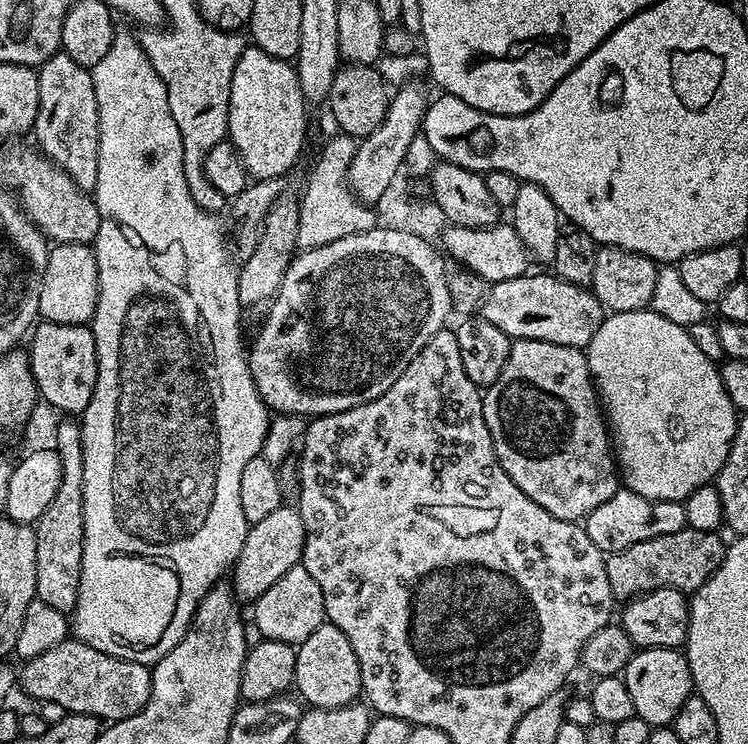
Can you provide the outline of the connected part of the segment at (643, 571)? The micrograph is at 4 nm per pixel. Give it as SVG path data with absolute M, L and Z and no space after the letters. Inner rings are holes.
M686 526L674 534L650 538L646 542L638 542L621 552L611 553L606 559L606 578L610 578L610 590L613 597L617 601L627 602L634 596L642 595L643 592L659 588L677 588L685 594L697 592L712 577L714 570L720 568L726 547L726 540L723 540L720 535L719 531L707 532Z

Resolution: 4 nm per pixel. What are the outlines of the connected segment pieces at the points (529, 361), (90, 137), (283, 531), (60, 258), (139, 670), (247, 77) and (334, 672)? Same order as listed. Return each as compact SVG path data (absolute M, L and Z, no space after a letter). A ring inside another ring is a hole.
M541 340L515 341L502 374L498 374L482 399L486 430L490 430L502 470L506 470L514 486L518 486L526 498L538 502L542 510L554 514L554 518L580 522L594 506L602 506L606 498L618 491L618 465L610 447L610 433L602 415L592 371L588 369L588 357L581 349Z
M63 50L53 54L44 64L39 65L38 71L38 114L36 115L36 126L34 129L34 137L40 145L39 151L47 156L57 168L61 168L63 172L74 182L74 186L78 186L82 191L91 193L98 182L98 142L100 141L100 119L98 118L98 98L94 90L94 82L92 81L91 71L82 66L78 66L78 62L74 62L74 58L70 58Z
M281 506L248 529L246 543L242 545L242 554L238 554L238 558L230 570L230 577L232 576L230 587L235 592L237 601L245 602L244 600L248 600L247 602L255 602L259 596L266 594L266 590L270 590L270 586L274 586L274 582L278 582L278 578L282 578L282 574L286 574L286 570L290 570L296 564L301 563L303 558L304 523L300 513L295 507Z
M56 244L48 253L46 270L42 274L40 316L50 324L88 324L98 302L98 262L96 253L86 244Z
M69 638L27 661L18 672L18 684L36 702L53 700L69 713L96 716L101 722L125 720L141 712L150 698L152 668L147 664L114 658L102 650L94 650L79 638Z
M255 46L245 47L234 66L228 103L228 134L253 181L278 180L296 164L308 134L308 111L295 67Z
M327 622L318 626L318 630L314 630L314 634L296 648L294 688L300 691L299 699L313 708L344 708L361 699L362 670L346 634L342 634L338 626Z

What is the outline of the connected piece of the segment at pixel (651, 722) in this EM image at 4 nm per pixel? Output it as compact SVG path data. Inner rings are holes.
M642 648L633 651L630 662L623 673L626 690L634 701L635 719L652 728L671 725L672 720L682 710L682 702L693 695L692 675L683 651L675 648Z

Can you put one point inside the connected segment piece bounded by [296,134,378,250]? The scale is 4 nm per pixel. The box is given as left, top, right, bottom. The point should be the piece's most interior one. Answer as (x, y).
(329, 209)

